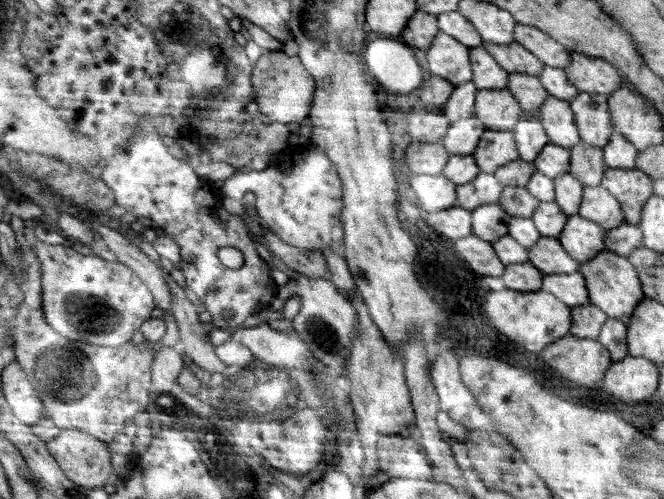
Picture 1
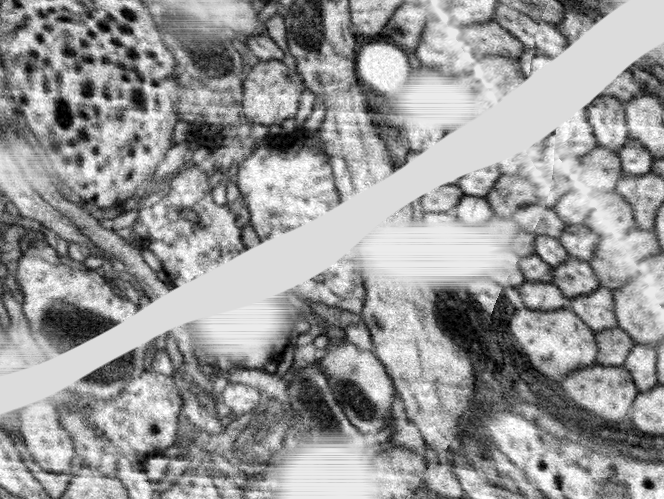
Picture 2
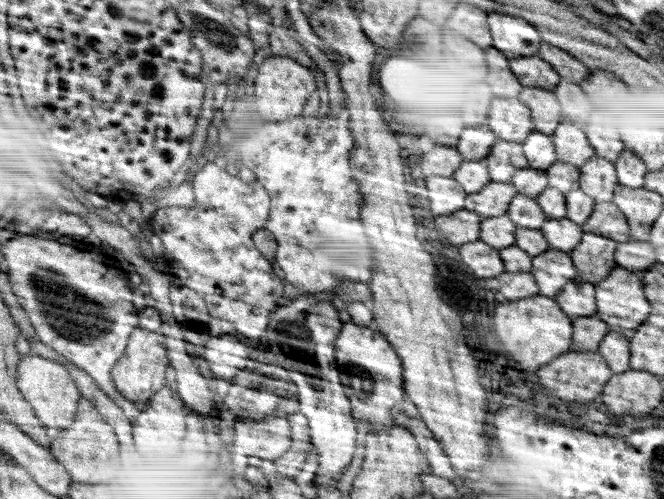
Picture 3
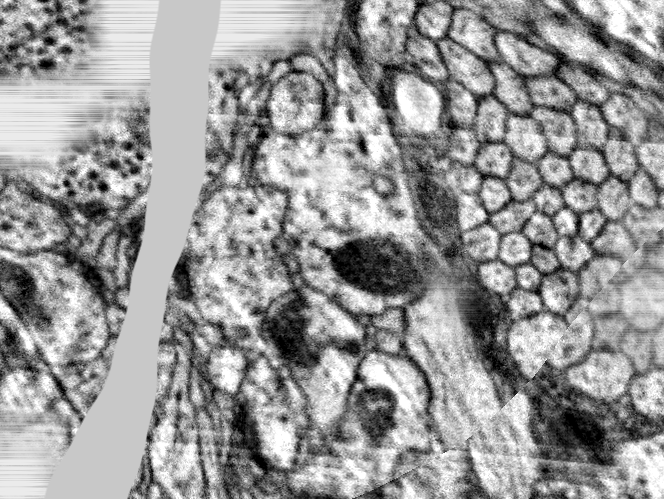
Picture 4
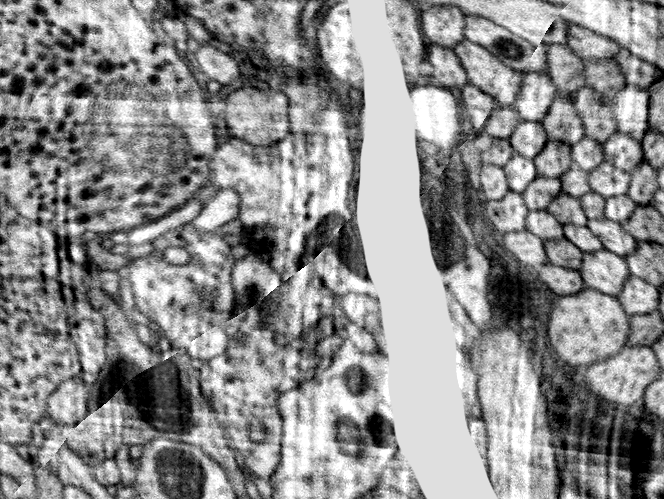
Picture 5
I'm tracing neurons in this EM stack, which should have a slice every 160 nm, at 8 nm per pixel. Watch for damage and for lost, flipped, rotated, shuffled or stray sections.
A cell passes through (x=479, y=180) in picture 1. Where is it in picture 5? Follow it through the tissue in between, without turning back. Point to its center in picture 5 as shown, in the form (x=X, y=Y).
(x=542, y=190)

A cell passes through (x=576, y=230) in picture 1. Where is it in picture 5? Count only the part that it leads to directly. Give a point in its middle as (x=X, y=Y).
(x=655, y=263)

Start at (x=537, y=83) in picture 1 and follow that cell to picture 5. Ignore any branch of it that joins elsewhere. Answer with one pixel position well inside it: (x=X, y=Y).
(x=599, y=125)

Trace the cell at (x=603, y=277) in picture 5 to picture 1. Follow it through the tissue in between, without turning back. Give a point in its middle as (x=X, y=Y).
(x=548, y=254)

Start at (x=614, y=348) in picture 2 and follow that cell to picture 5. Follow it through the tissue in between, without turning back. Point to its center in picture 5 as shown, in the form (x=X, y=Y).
(x=646, y=329)

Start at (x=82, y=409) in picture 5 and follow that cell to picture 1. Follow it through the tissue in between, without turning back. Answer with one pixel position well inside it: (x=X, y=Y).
(x=27, y=406)

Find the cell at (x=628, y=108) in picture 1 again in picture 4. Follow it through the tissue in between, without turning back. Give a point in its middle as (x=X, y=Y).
(x=657, y=157)

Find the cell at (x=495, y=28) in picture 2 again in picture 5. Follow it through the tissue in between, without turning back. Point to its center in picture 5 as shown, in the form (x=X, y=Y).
(x=603, y=75)

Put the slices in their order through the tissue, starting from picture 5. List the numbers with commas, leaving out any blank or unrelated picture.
5, 4, 3, 2, 1

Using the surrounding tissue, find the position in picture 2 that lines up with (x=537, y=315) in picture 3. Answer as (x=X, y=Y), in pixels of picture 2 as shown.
(x=561, y=332)

